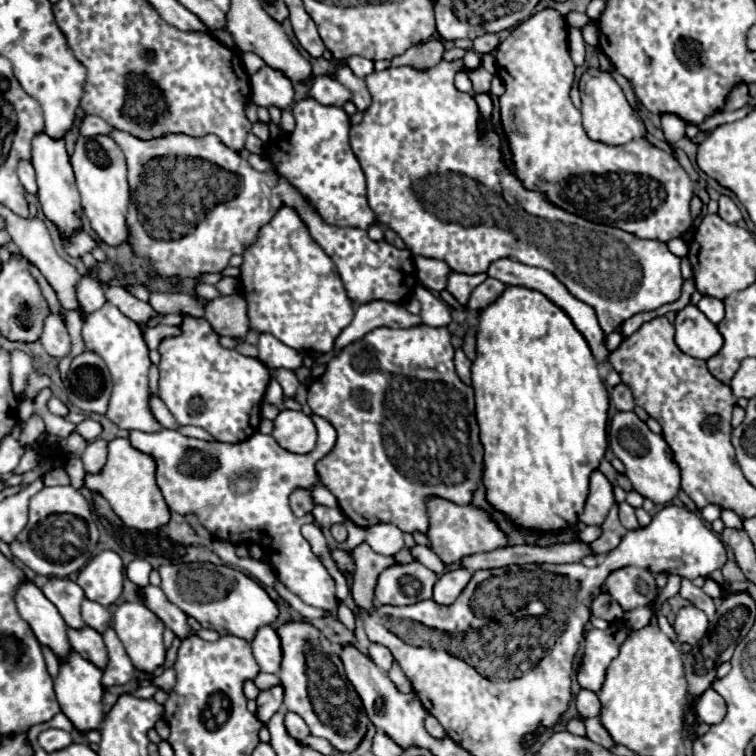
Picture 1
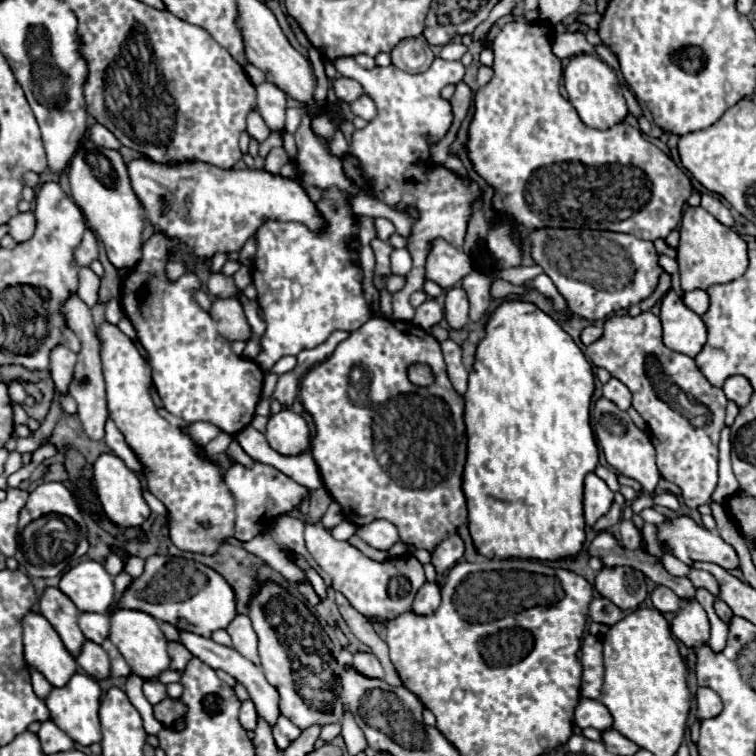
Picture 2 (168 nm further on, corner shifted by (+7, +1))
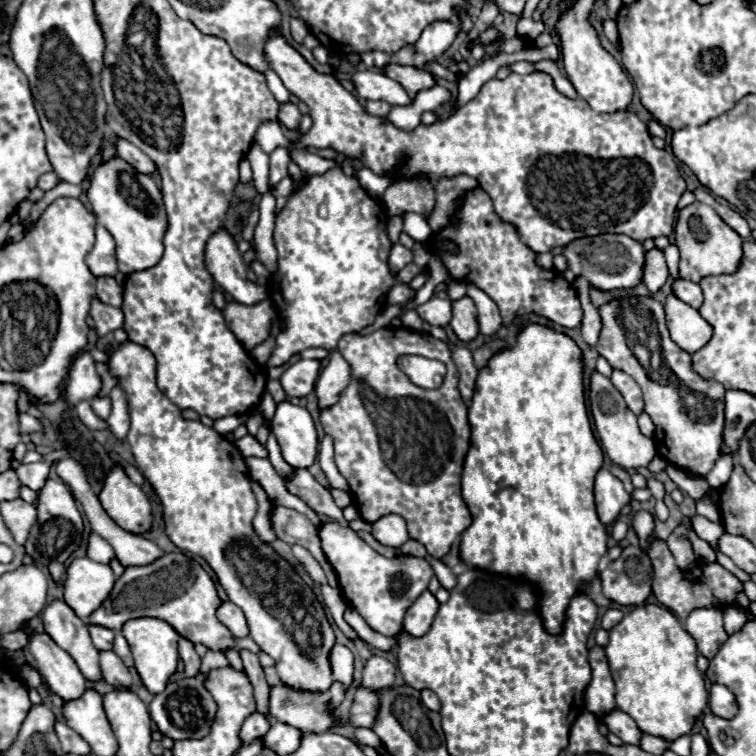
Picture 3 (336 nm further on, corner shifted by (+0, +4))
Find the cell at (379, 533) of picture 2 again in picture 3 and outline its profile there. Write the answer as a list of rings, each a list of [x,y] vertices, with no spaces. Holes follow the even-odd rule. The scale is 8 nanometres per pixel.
[[[388,514],[388,516],[382,516],[380,520],[376,520],[372,524],[372,536],[380,544],[392,546],[392,548],[400,548],[410,538],[404,518],[396,516],[396,514]]]

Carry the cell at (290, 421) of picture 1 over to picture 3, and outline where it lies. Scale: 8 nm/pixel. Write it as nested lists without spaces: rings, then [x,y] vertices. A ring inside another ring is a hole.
[[[288,400],[280,402],[272,420],[282,456],[294,468],[310,468],[318,454],[318,436],[310,412]]]

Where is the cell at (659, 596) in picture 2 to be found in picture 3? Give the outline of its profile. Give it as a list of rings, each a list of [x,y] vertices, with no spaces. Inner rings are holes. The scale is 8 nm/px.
[[[662,540],[654,542],[648,548],[648,556],[654,566],[654,584],[652,584],[654,596],[662,606],[674,612],[680,622],[684,622],[694,608],[726,608],[736,604],[734,600],[736,600],[736,594],[742,590],[742,582],[720,564],[696,564],[692,570],[682,572],[674,564],[672,554],[666,542]]]

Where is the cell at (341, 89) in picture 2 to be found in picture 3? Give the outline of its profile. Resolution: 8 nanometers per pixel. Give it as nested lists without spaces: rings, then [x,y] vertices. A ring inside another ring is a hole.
[[[372,70],[354,72],[352,84],[358,90],[358,96],[364,100],[384,100],[392,106],[410,104],[410,98],[404,92],[404,88],[398,82],[384,76],[382,72],[372,72]]]

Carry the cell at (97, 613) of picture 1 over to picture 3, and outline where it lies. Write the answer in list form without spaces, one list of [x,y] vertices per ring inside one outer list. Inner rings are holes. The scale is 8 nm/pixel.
[[[88,624],[90,638],[98,650],[112,650],[112,640],[114,640],[114,630],[98,624]]]

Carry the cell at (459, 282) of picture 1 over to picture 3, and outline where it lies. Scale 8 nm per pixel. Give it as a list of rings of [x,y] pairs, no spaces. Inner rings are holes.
[[[470,296],[452,302],[452,320],[450,326],[454,328],[456,336],[462,342],[470,342],[478,334],[478,320],[476,320],[476,306]]]

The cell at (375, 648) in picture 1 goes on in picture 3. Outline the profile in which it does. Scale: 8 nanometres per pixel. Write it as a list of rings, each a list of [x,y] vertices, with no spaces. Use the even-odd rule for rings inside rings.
[[[370,656],[362,670],[362,686],[378,692],[380,688],[390,688],[396,678],[396,668],[382,656]]]

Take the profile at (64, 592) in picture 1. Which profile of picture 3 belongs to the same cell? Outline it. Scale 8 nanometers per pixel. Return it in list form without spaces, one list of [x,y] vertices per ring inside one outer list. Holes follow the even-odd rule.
[[[52,600],[42,614],[44,630],[56,640],[60,648],[64,648],[78,664],[82,674],[88,680],[100,678],[98,666],[98,650],[94,648],[88,626],[64,600]]]

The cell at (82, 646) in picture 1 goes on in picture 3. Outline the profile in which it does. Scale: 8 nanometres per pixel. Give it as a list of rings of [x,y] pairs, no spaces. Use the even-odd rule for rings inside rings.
[[[102,650],[100,652],[100,670],[102,670],[102,678],[110,684],[110,686],[130,686],[132,684],[132,676],[128,672],[128,668],[124,666],[124,662],[112,652],[112,650]]]

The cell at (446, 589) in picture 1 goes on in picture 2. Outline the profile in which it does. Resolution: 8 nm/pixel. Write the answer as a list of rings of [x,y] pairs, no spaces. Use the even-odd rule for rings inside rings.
[[[425,583],[425,587],[421,587],[421,591],[417,593],[417,599],[413,601],[411,611],[415,615],[431,615],[433,611],[437,611],[439,603],[441,603],[441,591],[437,583]]]

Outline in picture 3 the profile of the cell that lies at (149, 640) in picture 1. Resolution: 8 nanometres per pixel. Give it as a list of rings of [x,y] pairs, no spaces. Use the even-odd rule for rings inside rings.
[[[134,618],[122,626],[122,636],[130,644],[130,650],[134,656],[134,668],[138,670],[144,686],[152,694],[160,694],[166,688],[168,678],[176,672],[176,666],[178,666],[180,634],[168,622],[164,622],[160,618]]]

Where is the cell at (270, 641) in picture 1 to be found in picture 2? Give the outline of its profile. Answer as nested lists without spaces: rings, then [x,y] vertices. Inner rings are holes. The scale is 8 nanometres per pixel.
[[[237,615],[233,619],[233,623],[229,623],[229,627],[225,629],[229,633],[229,637],[233,639],[233,647],[247,657],[249,661],[253,661],[255,665],[259,665],[259,653],[257,653],[257,635],[251,627],[251,619],[247,615]]]

